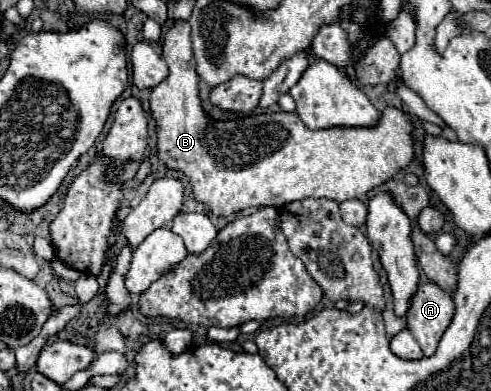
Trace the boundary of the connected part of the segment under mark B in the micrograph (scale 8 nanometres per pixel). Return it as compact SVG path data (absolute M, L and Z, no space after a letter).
M174 23L168 29L164 39L164 59L170 75L150 93L150 111L156 121L158 135L158 159L168 169L184 173L192 185L192 197L204 203L216 217L228 217L248 207L280 209L292 201L302 201L308 197L326 197L338 203L346 199L364 199L368 191L390 181L398 169L408 167L414 157L410 117L396 107L386 107L374 127L334 127L330 131L310 131L296 113L284 111L258 115L238 113L234 119L226 121L212 119L202 109L188 23Z

